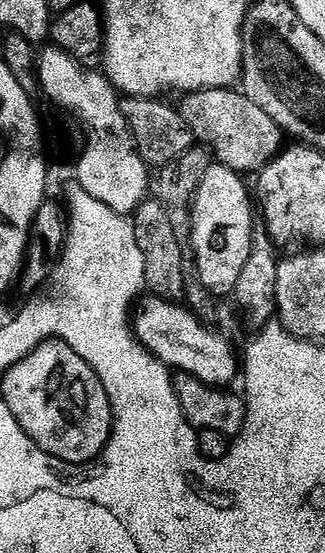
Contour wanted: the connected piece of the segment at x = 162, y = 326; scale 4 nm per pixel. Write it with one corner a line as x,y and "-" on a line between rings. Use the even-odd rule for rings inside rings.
152,294
146,295
140,304
142,312
138,316
136,313
135,333
138,342
149,352
150,357
156,358
166,369
178,368
178,373
194,376
205,384
229,386
236,376
238,379
238,353
237,356
233,353
227,337
220,336
215,329
209,328
213,326
193,315
188,307
171,300
160,300

